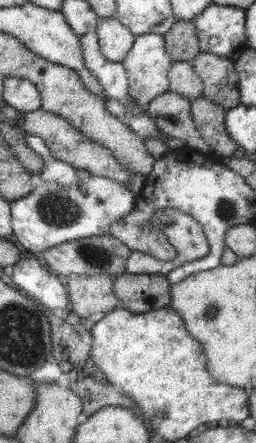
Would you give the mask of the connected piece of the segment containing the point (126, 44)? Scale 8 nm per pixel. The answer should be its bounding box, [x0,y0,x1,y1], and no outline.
[96,16,136,63]

